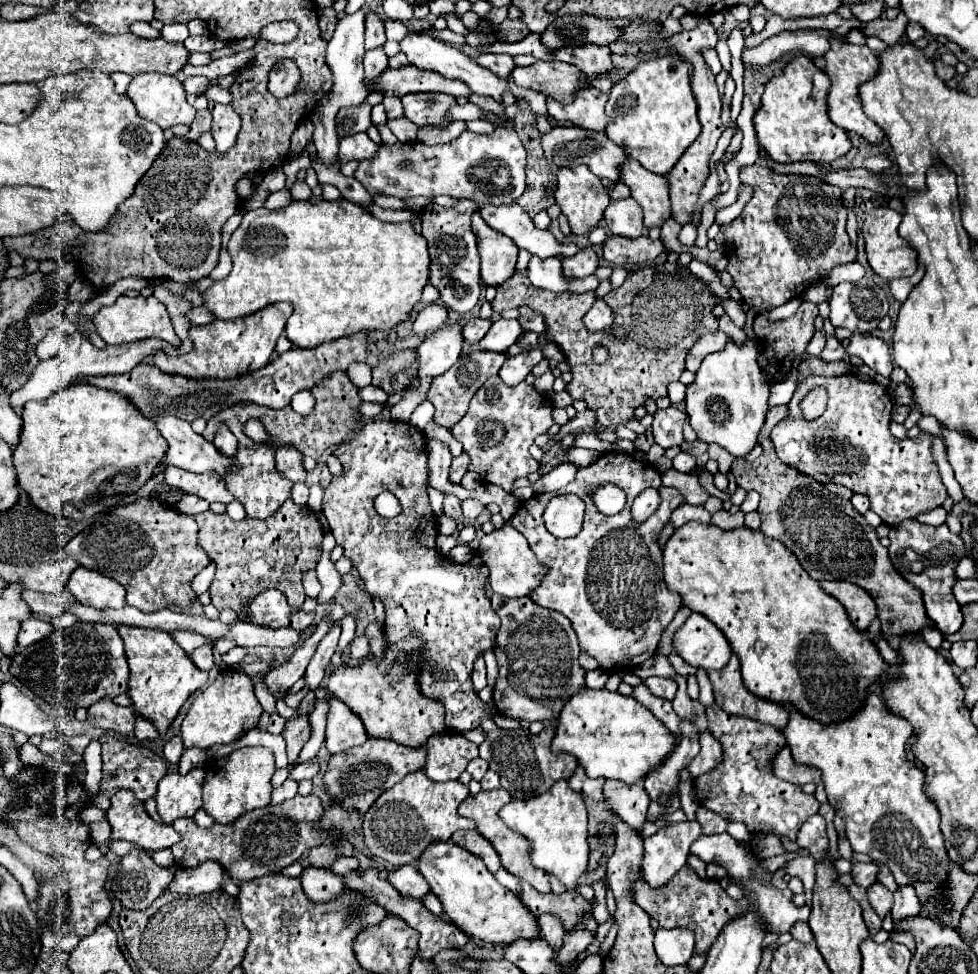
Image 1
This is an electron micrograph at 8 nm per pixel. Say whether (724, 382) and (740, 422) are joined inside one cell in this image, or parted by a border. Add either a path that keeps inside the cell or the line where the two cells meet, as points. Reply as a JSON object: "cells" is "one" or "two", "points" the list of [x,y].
{"cells":"one","points":[[737,401]]}

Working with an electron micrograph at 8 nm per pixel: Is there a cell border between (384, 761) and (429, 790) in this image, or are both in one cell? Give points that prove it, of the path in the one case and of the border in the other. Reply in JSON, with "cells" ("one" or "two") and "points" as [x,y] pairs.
{"cells":"two","points":[[363,815],[383,794],[383,791],[402,781],[409,773],[424,769]]}

